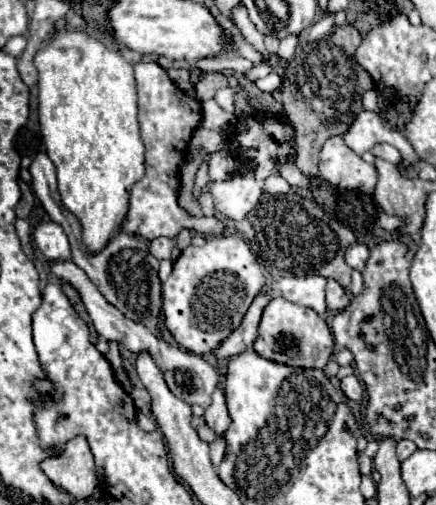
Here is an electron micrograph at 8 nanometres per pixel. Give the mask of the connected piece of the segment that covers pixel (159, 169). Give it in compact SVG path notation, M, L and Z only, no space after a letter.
M154 61L136 63L136 87L138 87L138 121L146 147L146 173L134 185L130 195L130 209L122 221L122 233L138 235L148 241L156 237L176 239L182 229L198 231L202 235L224 235L230 229L216 217L196 217L178 205L180 189L180 165L188 155L192 133L202 123L202 105L192 95L174 85L168 73Z

